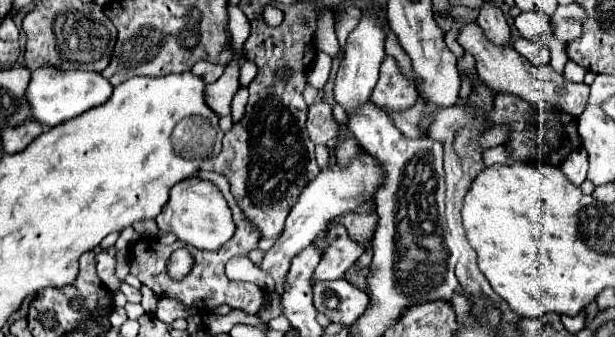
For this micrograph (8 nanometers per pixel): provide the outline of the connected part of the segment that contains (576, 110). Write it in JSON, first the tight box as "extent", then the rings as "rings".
{"extent":[458,22,590,116],"rings":[[[466,22],[464,26],[460,26],[458,44],[464,48],[464,52],[470,52],[476,58],[478,76],[490,90],[516,94],[516,96],[528,100],[534,106],[550,104],[550,106],[562,108],[562,110],[566,110],[568,114],[574,114],[574,116],[578,116],[584,110],[586,98],[588,98],[588,92],[590,92],[590,88],[586,84],[568,82],[566,78],[558,76],[550,66],[542,66],[542,68],[532,66],[510,44],[504,44],[504,46],[492,44],[488,40],[488,36],[484,34],[484,30],[478,26],[478,22]]]}

